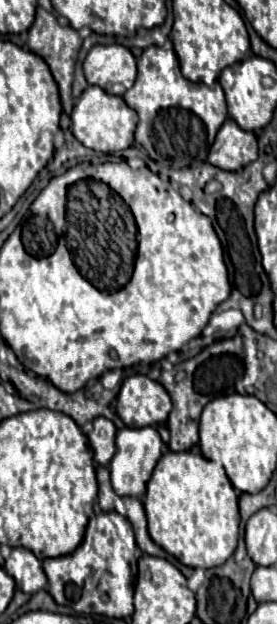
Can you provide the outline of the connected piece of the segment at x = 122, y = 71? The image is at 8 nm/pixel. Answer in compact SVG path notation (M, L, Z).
M95 45L83 61L85 79L109 95L123 95L137 75L137 63L123 45Z

